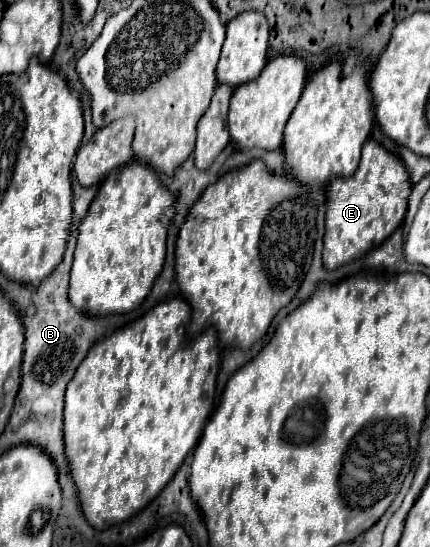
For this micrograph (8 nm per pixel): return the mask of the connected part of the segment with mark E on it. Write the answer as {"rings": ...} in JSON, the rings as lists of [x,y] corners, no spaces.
{"rings":[[[368,139],[362,147],[362,159],[356,173],[348,177],[336,177],[330,181],[326,233],[324,233],[324,267],[328,271],[350,263],[366,251],[382,245],[402,223],[412,183],[404,163],[386,151],[374,139]]]}

